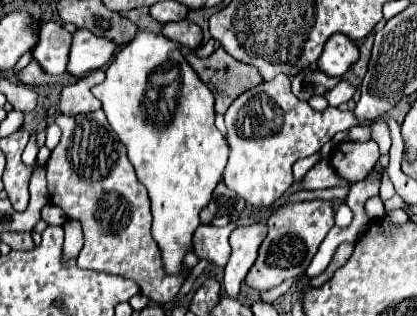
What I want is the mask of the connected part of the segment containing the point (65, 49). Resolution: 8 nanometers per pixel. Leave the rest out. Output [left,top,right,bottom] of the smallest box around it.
[35,23,71,75]

